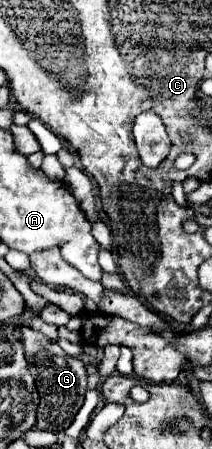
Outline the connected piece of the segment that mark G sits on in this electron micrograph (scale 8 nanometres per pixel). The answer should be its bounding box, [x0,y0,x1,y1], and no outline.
[23,327,87,431]

